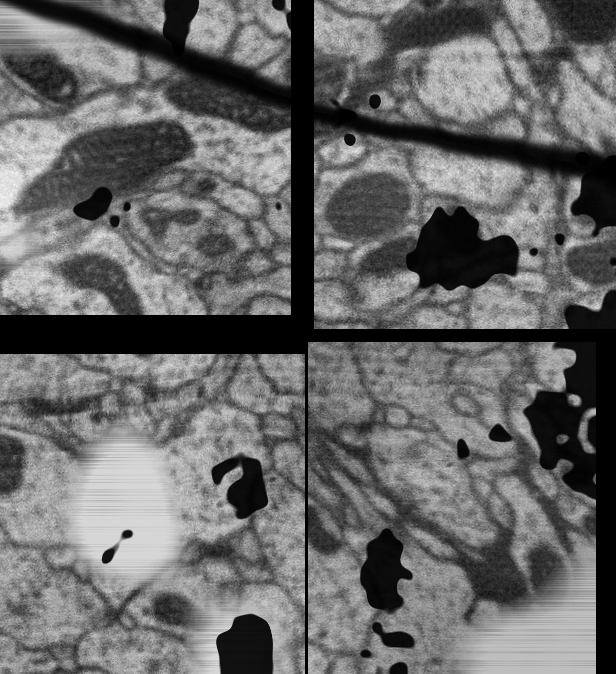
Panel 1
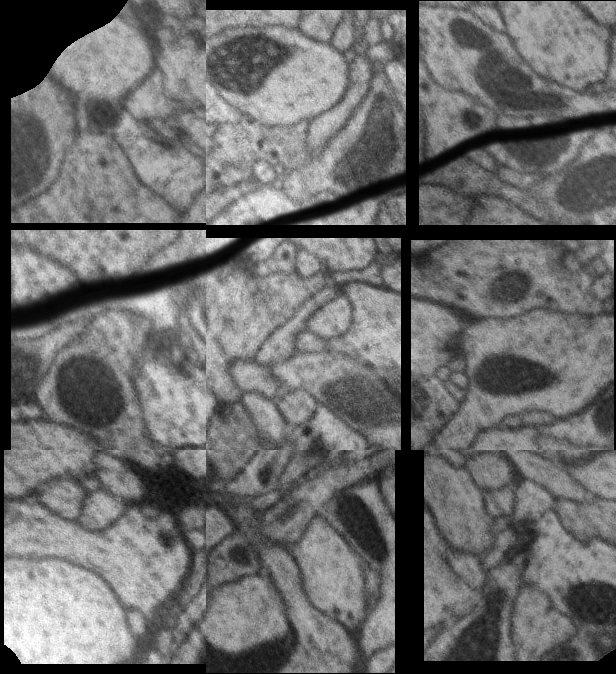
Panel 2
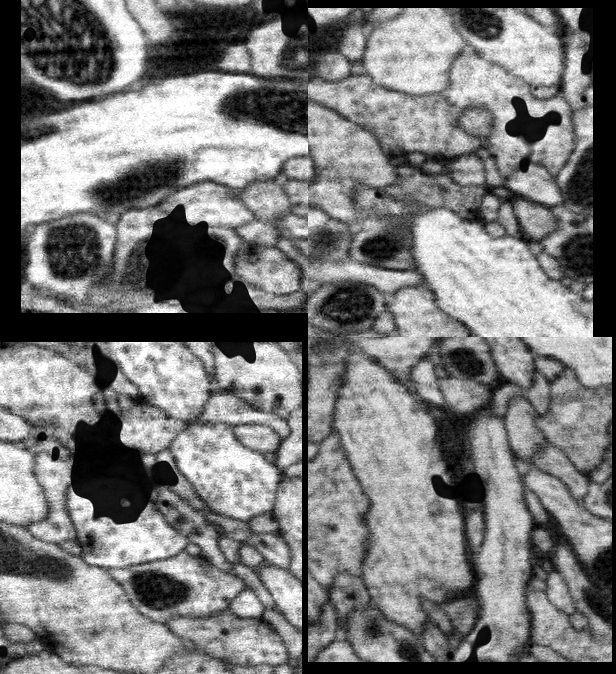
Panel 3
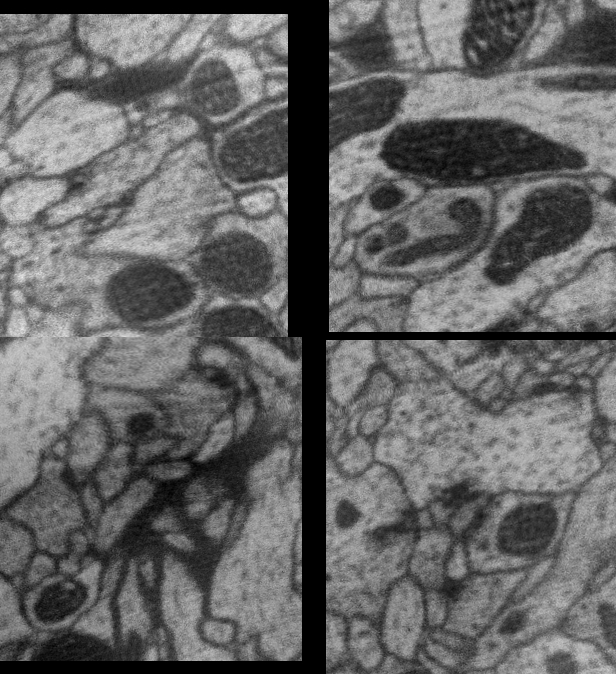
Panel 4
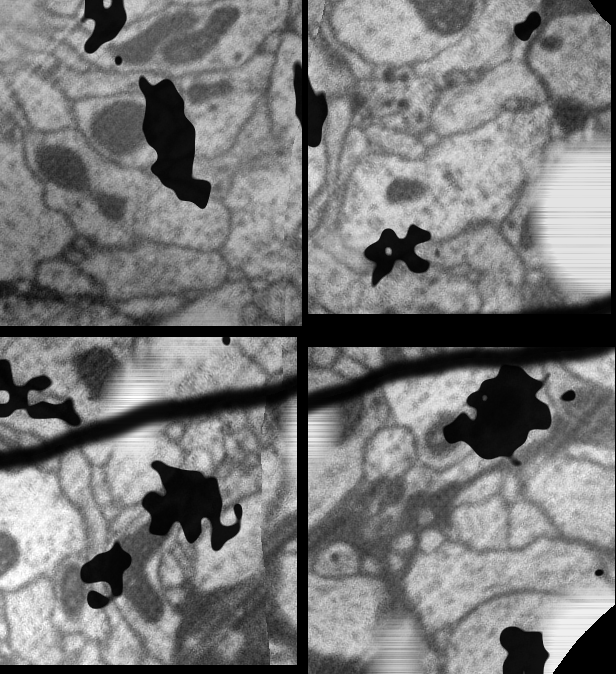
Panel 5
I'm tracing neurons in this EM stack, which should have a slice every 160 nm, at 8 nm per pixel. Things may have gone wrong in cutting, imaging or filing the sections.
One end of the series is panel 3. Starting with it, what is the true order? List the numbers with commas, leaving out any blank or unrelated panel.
3, 4, 1, 5, 2

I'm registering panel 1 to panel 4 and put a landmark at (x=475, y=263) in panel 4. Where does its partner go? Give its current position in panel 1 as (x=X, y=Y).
(x=136, y=274)

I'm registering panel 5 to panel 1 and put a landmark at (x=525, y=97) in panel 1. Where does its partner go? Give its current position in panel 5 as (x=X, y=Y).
(x=291, y=643)

